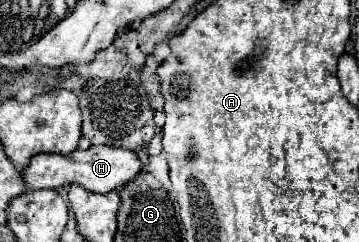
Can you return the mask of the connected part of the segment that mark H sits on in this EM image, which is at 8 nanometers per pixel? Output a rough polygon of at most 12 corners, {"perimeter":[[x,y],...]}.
{"perimeter":[[90,146],[36,154],[22,170],[30,190],[82,184],[120,190],[142,170],[136,152]]}

